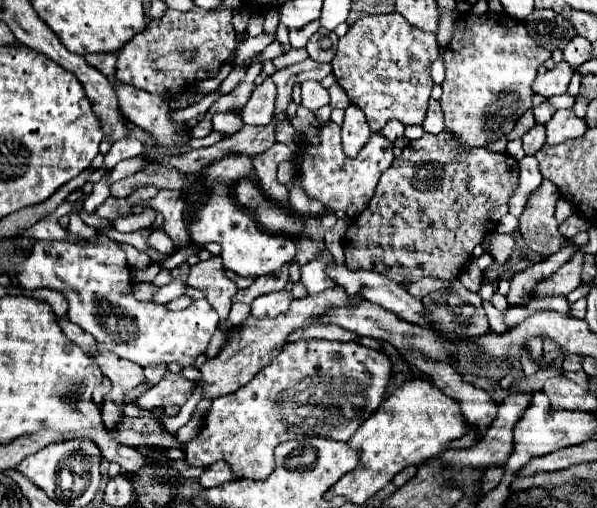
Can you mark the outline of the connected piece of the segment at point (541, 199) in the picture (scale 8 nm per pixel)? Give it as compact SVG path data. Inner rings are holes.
M544 179L544 185L528 199L528 205L520 217L518 231L522 233L526 245L542 257L558 253L566 241L554 219L554 205L558 197L558 189Z

